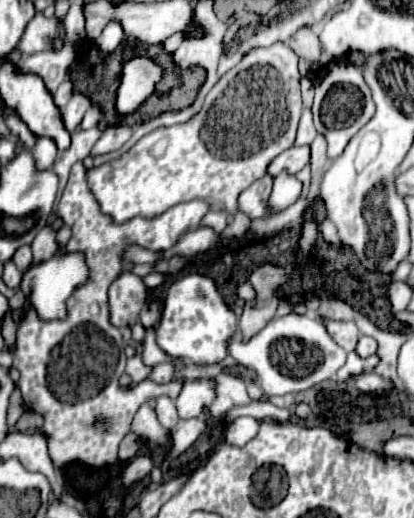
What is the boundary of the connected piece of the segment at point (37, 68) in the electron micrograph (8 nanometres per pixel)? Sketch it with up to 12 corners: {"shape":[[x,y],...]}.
{"shape":[[70,44],[60,52],[24,56],[16,64],[22,74],[38,74],[54,94],[76,58]]}

